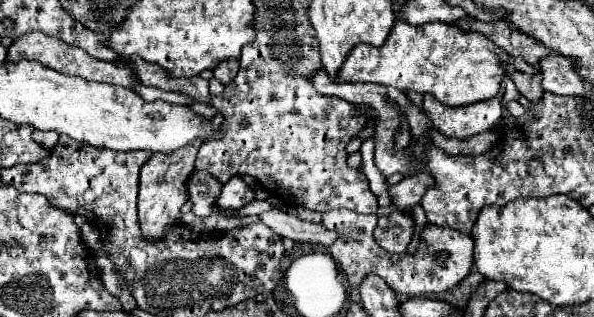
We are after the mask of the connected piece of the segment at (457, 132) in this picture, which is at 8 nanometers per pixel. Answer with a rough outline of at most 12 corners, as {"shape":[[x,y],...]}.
{"shape":[[500,88],[492,100],[444,108],[424,96],[424,110],[446,138],[470,138],[500,120]]}

